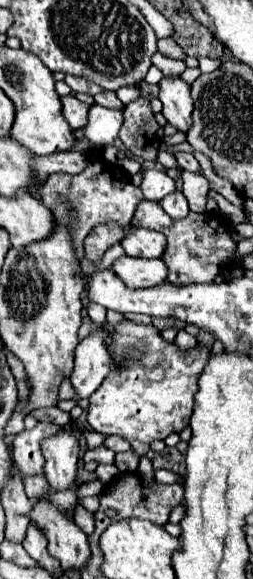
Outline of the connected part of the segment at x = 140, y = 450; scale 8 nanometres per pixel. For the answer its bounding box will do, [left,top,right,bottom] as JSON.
[87,322,211,456]

